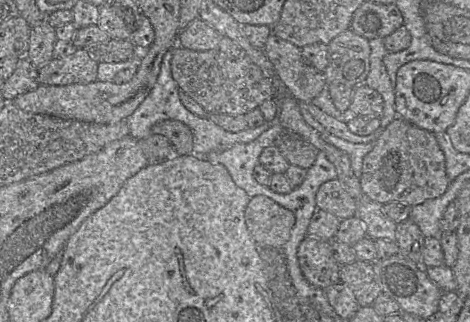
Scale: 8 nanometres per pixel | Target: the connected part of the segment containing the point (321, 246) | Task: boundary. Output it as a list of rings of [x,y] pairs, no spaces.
[[[307,235],[298,247],[298,263],[303,276],[314,287],[327,289],[340,281],[340,267],[333,256],[331,242]]]

